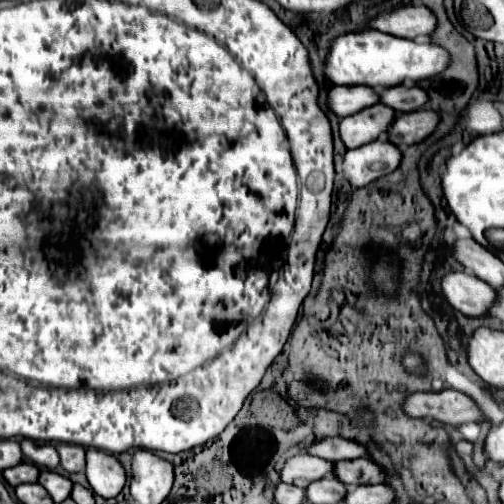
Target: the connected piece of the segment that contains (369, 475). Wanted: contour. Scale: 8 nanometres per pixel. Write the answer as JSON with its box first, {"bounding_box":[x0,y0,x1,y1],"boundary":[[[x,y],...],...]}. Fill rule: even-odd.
{"bounding_box":[333,459,383,485],"boundary":[[[355,459],[355,461],[337,461],[333,463],[333,477],[345,485],[361,485],[361,483],[381,483],[383,471],[379,465],[371,463],[369,459]]]}

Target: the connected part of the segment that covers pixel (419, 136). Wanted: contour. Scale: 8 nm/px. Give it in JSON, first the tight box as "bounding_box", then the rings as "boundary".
{"bounding_box":[387,109,439,147],"boundary":[[[431,109],[397,113],[391,127],[387,129],[387,141],[391,141],[397,147],[409,147],[431,135],[437,127],[437,121],[439,117]]]}

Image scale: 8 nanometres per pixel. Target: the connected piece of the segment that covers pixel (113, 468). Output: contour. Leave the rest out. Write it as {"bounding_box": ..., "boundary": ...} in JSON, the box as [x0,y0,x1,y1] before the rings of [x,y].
{"bounding_box":[85,449,127,499],"boundary":[[[87,449],[85,475],[91,489],[103,499],[117,497],[127,481],[119,461],[113,455],[97,451],[97,449]]]}

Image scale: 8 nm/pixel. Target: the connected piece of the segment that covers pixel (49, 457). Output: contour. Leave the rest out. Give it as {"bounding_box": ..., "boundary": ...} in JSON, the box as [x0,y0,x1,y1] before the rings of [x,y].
{"bounding_box":[21,439,59,469],"boundary":[[[23,439],[21,441],[21,451],[23,451],[23,457],[39,467],[45,467],[45,469],[55,469],[59,465],[59,455],[57,455],[57,449],[53,445],[47,445],[47,443],[33,443],[29,439]]]}

